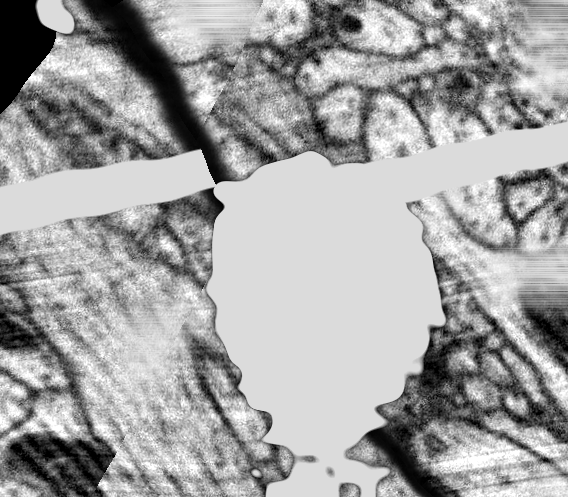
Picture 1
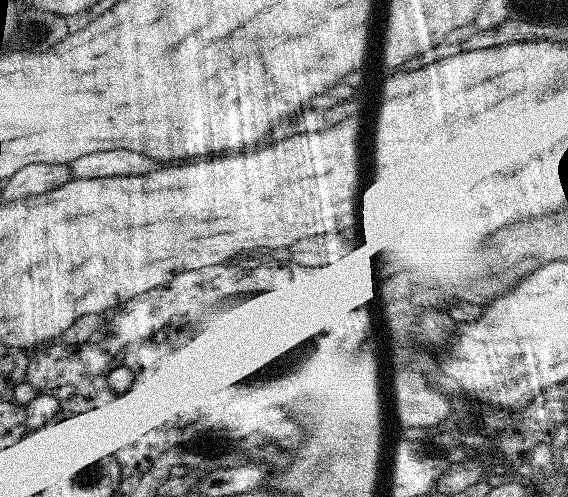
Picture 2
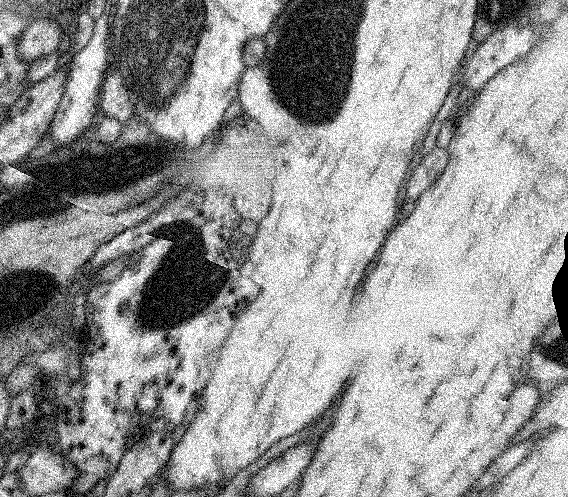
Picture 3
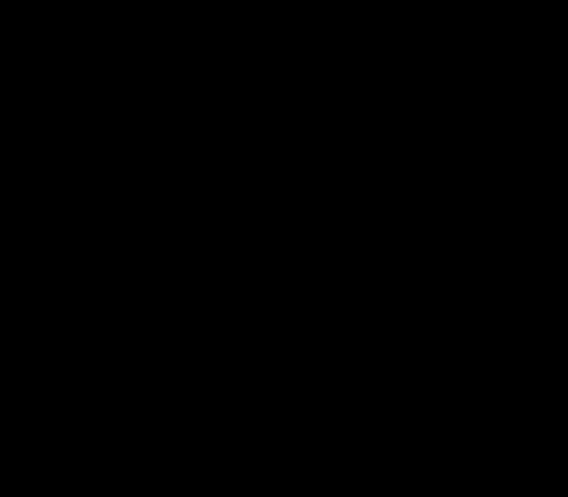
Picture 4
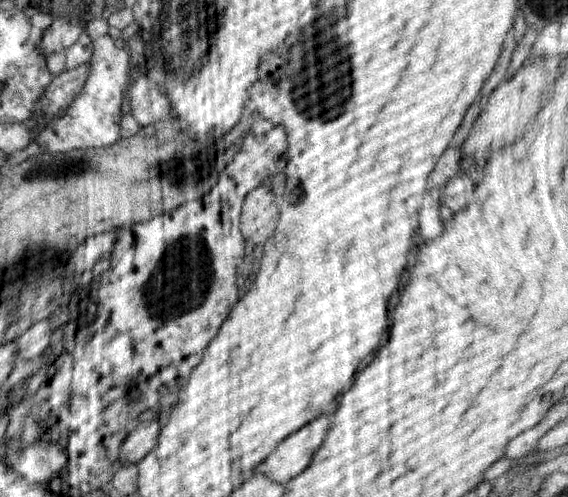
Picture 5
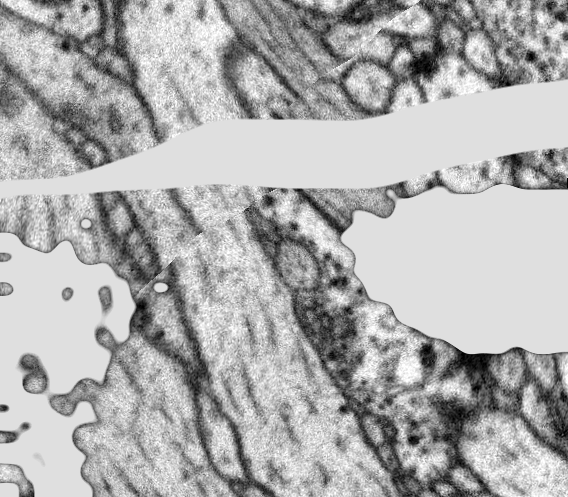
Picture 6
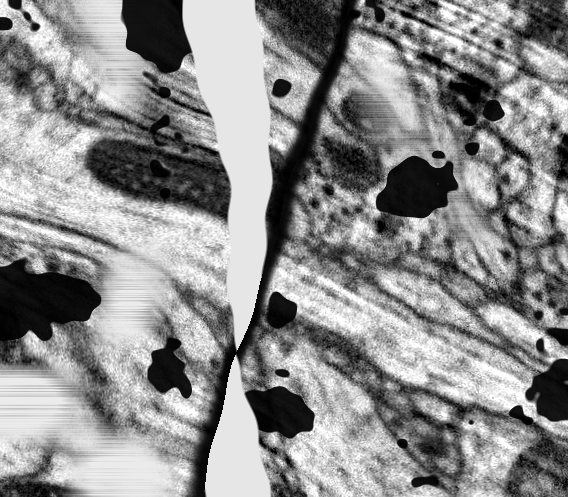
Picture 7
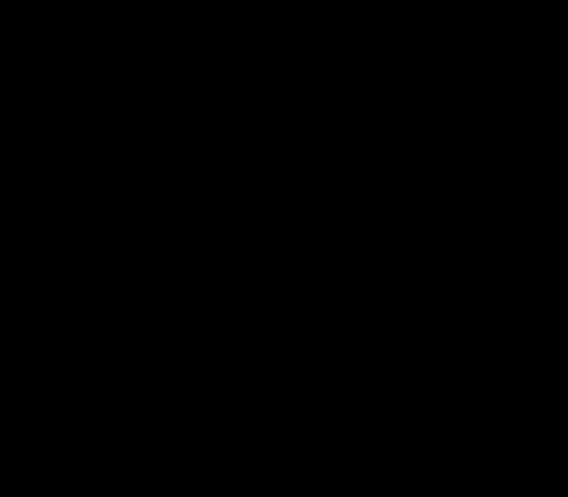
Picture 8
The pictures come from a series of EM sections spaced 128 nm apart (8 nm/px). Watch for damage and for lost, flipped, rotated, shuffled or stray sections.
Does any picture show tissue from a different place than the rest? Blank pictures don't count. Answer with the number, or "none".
none

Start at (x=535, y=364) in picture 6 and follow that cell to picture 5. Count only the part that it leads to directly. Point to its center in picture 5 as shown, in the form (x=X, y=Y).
(x=2, y=362)

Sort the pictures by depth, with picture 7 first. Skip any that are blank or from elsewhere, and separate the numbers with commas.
7, 1, 6, 2, 5, 3

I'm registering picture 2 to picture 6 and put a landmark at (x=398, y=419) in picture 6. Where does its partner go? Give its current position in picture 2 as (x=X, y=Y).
(x=113, y=342)

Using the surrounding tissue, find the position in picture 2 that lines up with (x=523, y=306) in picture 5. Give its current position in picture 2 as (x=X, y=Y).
(x=277, y=24)

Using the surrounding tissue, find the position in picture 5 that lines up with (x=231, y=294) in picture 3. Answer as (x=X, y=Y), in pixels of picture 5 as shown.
(x=214, y=308)

